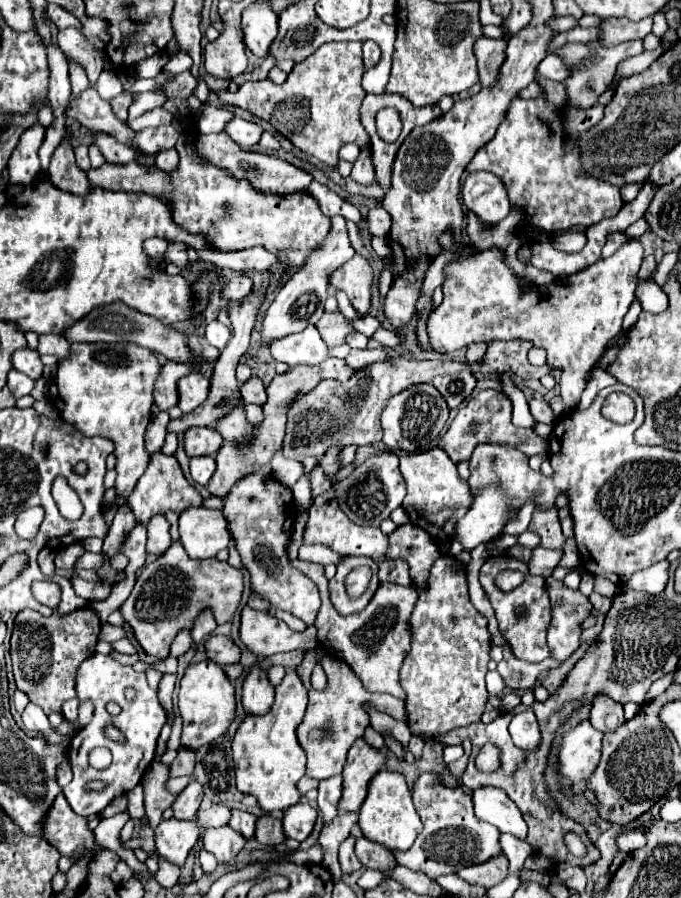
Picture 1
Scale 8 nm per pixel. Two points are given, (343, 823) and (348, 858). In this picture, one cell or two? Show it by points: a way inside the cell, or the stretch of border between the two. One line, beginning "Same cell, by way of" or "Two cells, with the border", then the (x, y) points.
Two cells, with the border (341, 875), (339, 849), (342, 845), (342, 842), (344, 842), (344, 840), (347, 840), (350, 837), (351, 833), (355, 832)

